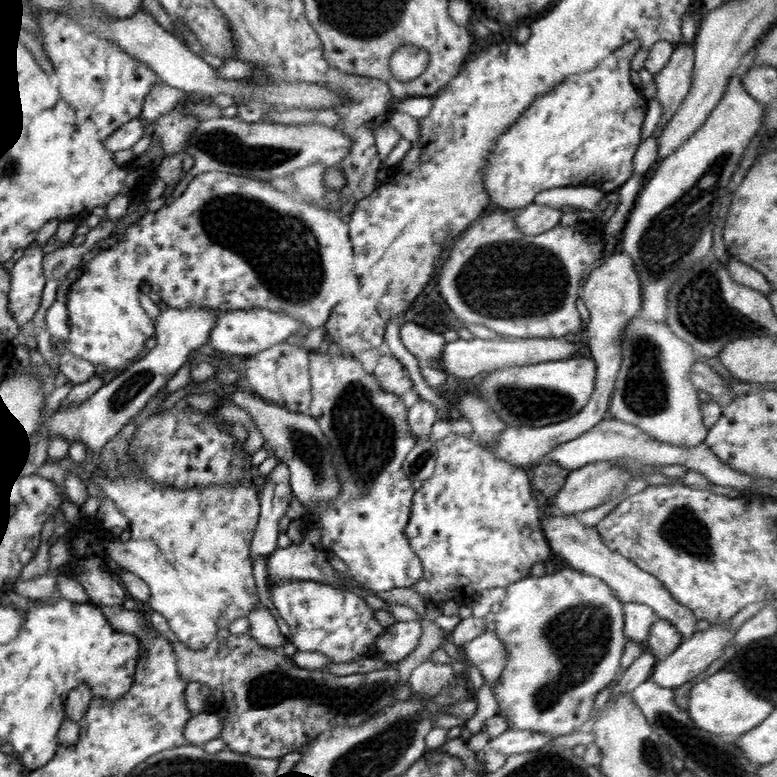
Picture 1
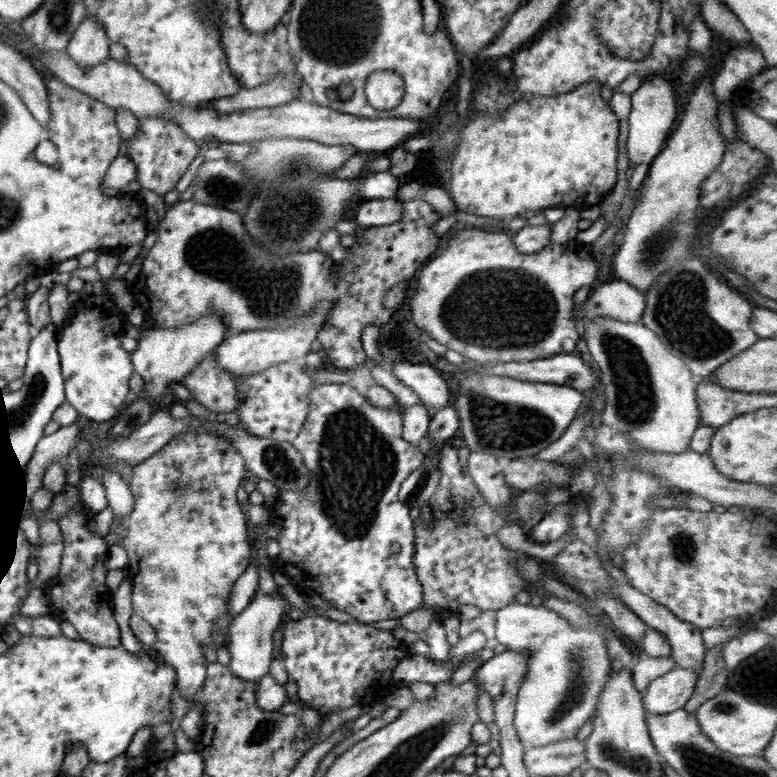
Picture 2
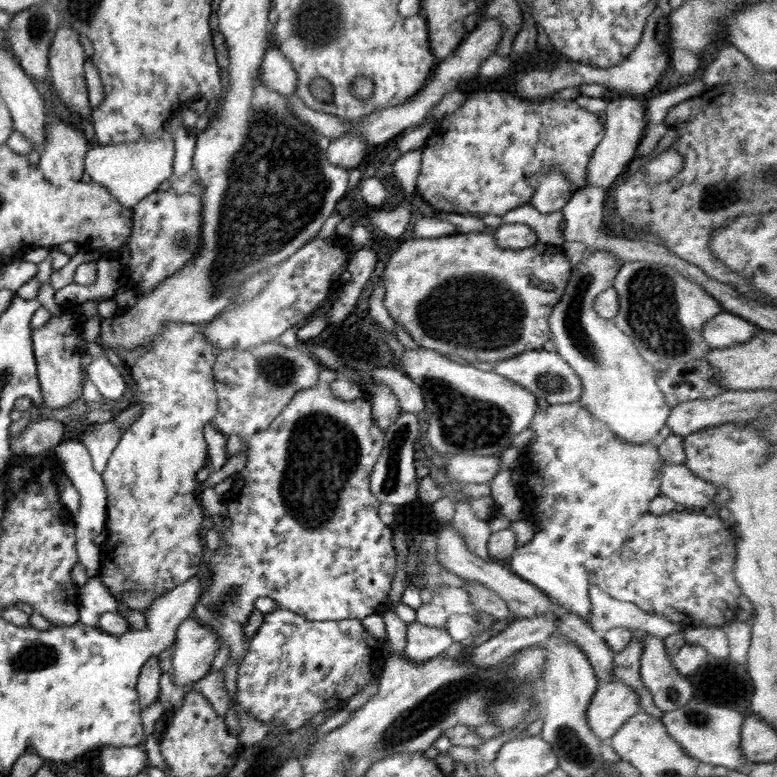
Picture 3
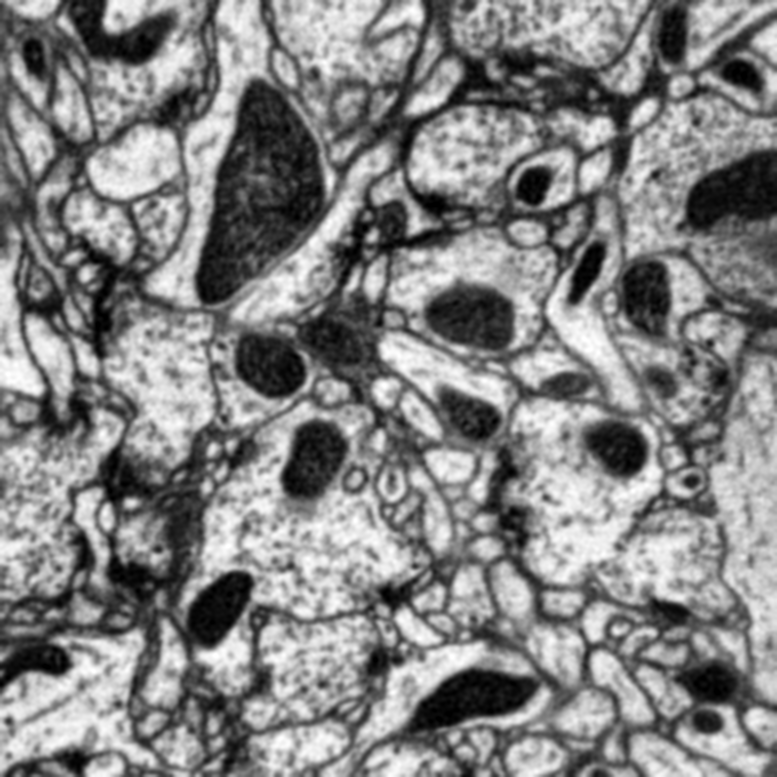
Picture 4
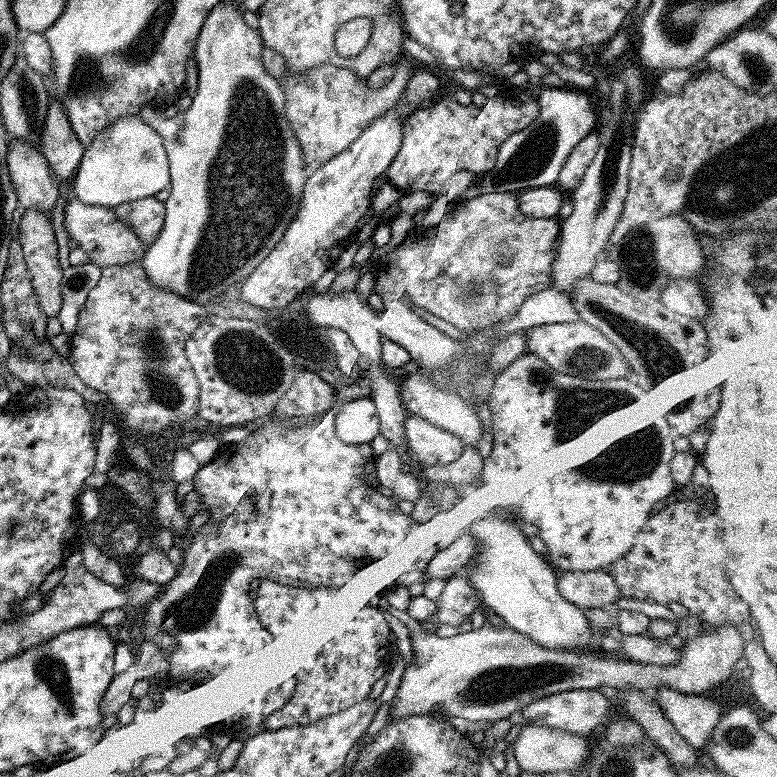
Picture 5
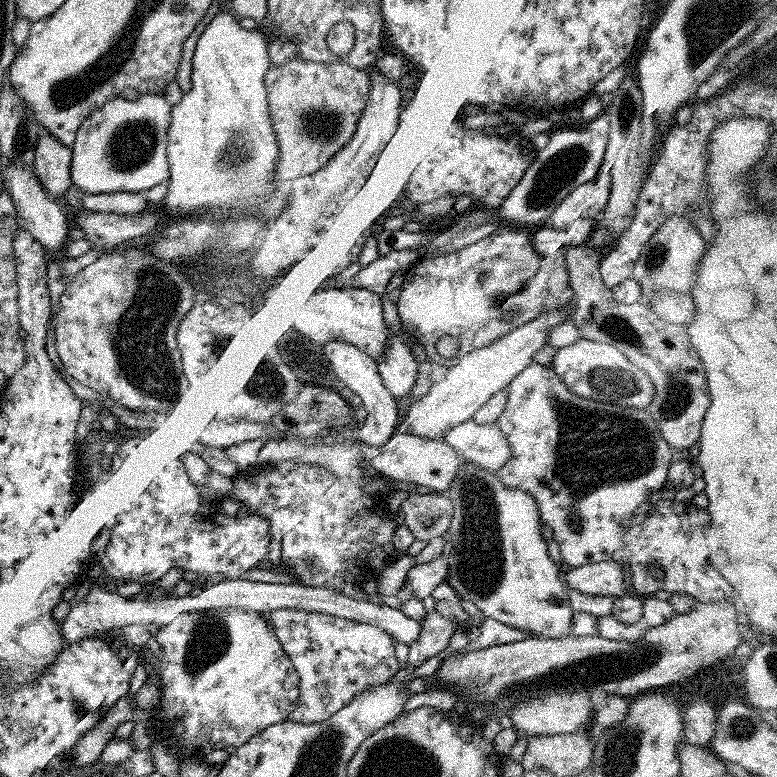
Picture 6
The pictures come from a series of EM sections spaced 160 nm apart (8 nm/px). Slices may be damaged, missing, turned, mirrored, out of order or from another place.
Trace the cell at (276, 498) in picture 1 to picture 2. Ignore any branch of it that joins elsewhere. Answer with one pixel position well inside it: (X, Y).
(244, 590)

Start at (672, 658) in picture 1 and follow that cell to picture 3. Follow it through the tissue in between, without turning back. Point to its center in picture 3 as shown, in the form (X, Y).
(614, 704)

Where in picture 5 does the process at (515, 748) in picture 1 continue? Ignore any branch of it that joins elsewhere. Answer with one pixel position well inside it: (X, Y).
(539, 749)

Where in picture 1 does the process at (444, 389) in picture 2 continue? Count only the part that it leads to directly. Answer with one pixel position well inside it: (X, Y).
(426, 346)

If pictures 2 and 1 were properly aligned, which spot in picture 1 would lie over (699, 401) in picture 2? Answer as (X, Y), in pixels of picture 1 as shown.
(706, 382)

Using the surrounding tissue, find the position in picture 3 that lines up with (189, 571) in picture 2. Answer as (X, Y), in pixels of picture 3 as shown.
(156, 562)

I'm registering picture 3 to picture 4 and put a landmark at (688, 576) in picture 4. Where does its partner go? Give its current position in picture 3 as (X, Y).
(688, 576)

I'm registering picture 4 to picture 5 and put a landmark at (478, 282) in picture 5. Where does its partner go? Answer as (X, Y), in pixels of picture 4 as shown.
(480, 309)

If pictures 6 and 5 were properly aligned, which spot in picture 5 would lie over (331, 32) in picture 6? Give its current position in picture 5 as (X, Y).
(333, 33)

